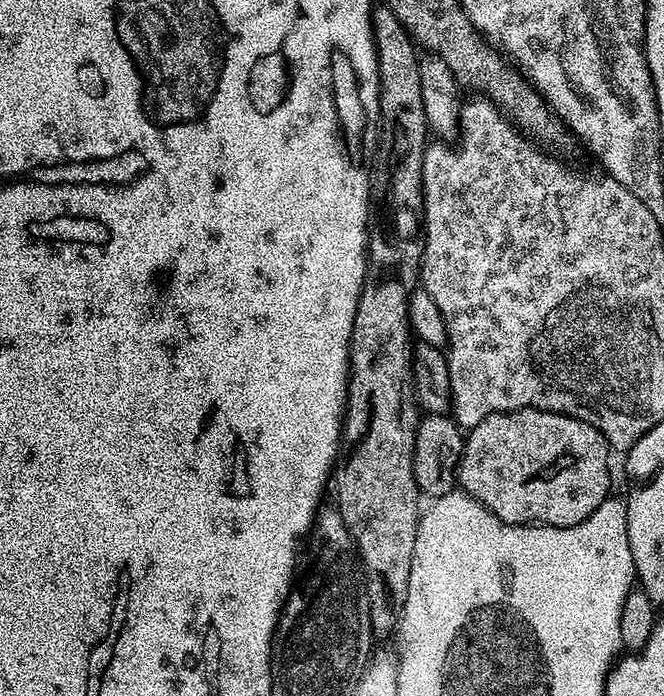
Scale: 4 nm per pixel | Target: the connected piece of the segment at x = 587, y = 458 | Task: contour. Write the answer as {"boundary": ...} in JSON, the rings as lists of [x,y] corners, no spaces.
{"boundary":[[[519,408],[513,412],[495,412],[486,418],[482,418],[482,422],[478,422],[478,426],[474,426],[467,433],[464,442],[464,453],[460,459],[458,484],[468,495],[473,496],[475,500],[486,505],[503,524],[527,524],[529,526],[565,528],[590,518],[590,514],[594,514],[594,510],[598,510],[598,506],[602,506],[602,502],[609,499],[610,492],[608,492],[608,487],[612,484],[612,476],[608,473],[608,455],[610,455],[610,449],[607,438],[594,426],[590,426],[573,416],[567,416],[561,412],[542,410],[541,408]]]}

